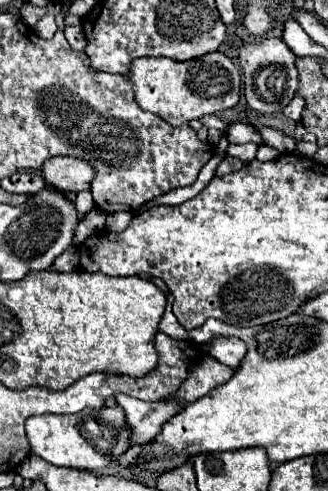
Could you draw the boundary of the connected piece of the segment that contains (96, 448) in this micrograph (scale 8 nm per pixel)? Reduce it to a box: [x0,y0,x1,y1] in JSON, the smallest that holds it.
[27,406,129,472]

